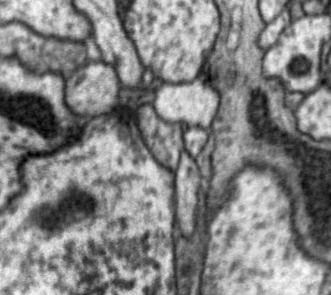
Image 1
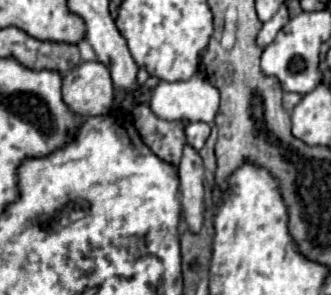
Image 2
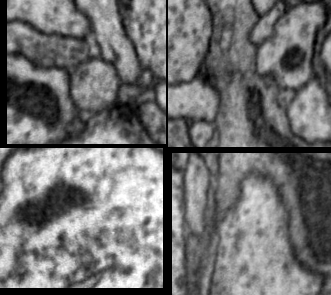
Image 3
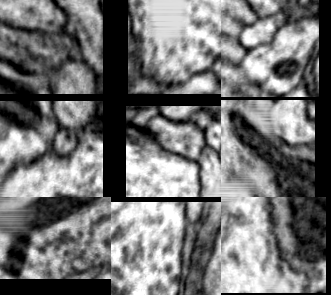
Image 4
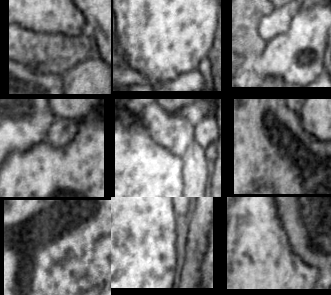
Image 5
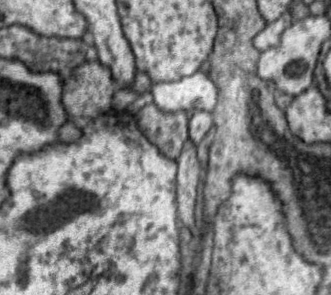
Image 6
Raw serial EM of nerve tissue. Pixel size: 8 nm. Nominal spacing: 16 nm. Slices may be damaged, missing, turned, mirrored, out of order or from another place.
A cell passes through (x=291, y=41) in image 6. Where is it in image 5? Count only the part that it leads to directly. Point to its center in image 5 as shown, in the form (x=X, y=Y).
(x=298, y=56)

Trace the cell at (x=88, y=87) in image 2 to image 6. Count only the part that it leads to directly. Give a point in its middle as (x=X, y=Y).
(x=88, y=93)

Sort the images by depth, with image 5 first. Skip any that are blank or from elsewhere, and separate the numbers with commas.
5, 4, 6, 3, 1, 2

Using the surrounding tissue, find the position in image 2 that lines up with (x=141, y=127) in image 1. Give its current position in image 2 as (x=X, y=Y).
(x=139, y=127)

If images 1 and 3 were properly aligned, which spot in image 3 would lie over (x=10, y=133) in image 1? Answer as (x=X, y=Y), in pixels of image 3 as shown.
(x=15, y=126)

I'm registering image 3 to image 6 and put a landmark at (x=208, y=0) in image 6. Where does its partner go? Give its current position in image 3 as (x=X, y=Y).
(x=204, y=0)

